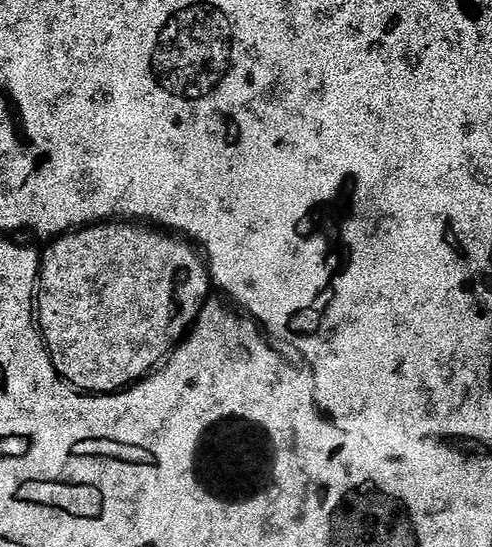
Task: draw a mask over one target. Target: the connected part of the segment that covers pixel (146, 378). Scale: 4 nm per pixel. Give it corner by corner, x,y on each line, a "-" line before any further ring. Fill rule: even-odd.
210,273
210,287
207,288
207,295
203,295
203,303
199,303
199,311
195,311
195,315
191,315
191,323
187,323
187,327
183,327
183,335
179,335
179,339
175,339
175,343
171,343
171,347
167,347
167,351
163,351
163,355
159,355
159,359
155,359
155,363
151,363
151,367
147,367
147,371
143,371
143,375
135,375
135,379
131,379
131,383
123,383
123,387
107,387
107,391
95,391
95,387
79,387
79,383
75,383
75,379
65,381
63,379
63,387
67,387
67,391
71,391
71,395
79,395
79,399
123,399
123,395
131,395
131,391
135,391
135,387
143,387
143,383
151,383
151,379
155,379
155,375
163,375
163,371
167,371
167,367
171,367
171,359
175,359
175,355
179,355
179,351
183,351
183,347
187,347
187,343
191,343
191,335
195,335
195,327
199,327
199,319
203,319
203,315
207,315
207,307
211,307
211,303
219,303
219,307
223,307
223,311
231,311
231,315
235,315
235,319
243,319
243,323
251,323
251,327
255,327
255,331
259,331
259,339
263,339
263,343
267,343
267,351
271,351
271,355
279,355
279,363
283,363
283,367
291,367
291,371
295,371
295,375
307,375
307,383
311,383
311,407
315,407
315,411
327,411
327,407
323,407
323,399
319,399
319,382
317,381
317,373
315,372
315,363
311,363
311,359
307,359
307,355
303,355
303,351
299,351
299,347
295,347
295,343
289,341
281,341
277,337
273,337
270,327
266,323
262,323
263,319
259,319
259,315
255,315
255,311
246,311
243,303
235,300
235,295
227,292
227,287
219,284
219,279
215,279
214,273

